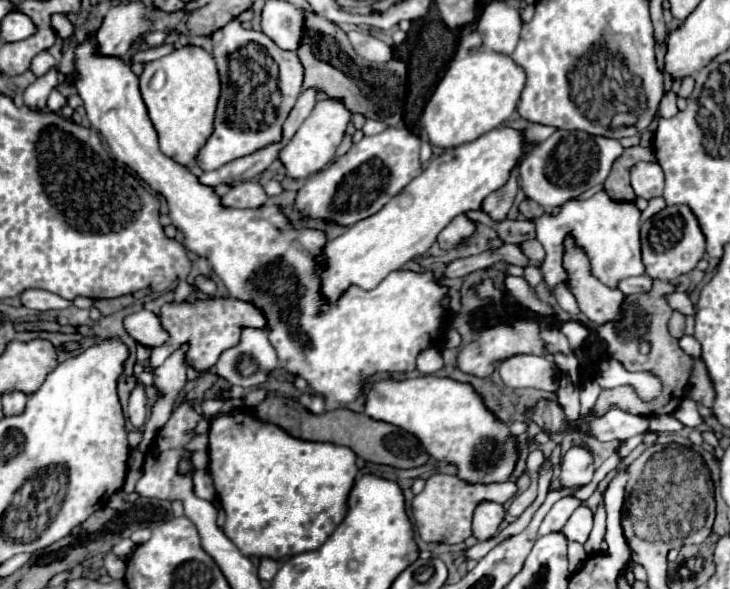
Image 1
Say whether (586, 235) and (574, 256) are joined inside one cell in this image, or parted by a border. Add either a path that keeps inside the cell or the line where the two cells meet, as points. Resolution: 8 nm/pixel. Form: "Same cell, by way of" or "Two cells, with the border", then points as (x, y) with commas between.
Two cells, with the border (566, 283), (567, 273), (563, 266), (563, 242), (569, 234), (572, 234), (576, 243), (588, 254), (592, 273), (606, 287), (617, 288)

